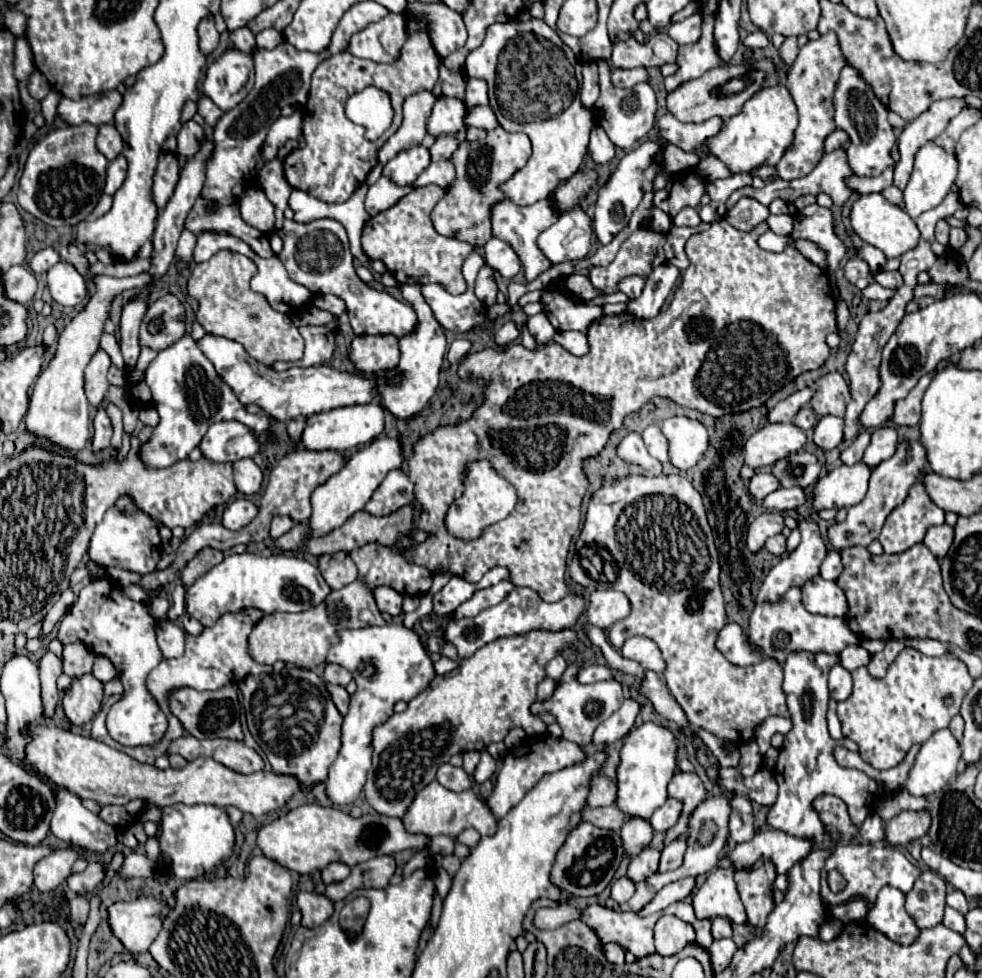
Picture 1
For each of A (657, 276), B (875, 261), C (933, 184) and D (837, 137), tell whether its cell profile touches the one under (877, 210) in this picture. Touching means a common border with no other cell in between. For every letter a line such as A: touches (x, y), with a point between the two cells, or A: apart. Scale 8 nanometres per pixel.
A: apart
B: touches (877, 248)
C: touches (908, 214)
D: apart

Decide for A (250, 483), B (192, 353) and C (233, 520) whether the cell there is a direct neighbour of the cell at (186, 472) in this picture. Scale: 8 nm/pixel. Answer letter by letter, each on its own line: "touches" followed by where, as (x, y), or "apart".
A: touches (233, 480)
B: touches (155, 466)
C: touches (229, 501)

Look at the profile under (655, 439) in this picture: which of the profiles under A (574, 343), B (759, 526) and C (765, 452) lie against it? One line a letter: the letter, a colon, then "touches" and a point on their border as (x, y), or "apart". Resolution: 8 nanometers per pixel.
A: apart
B: apart
C: apart

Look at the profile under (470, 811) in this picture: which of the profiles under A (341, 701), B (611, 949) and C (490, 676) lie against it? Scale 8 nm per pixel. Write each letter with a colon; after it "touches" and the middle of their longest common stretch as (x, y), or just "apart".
A: apart
B: apart
C: touches (415, 796)

